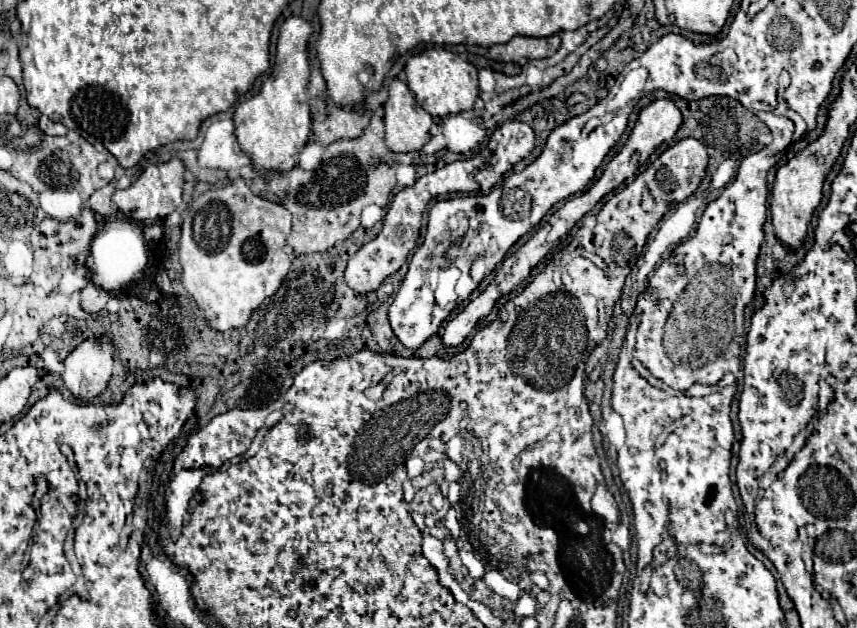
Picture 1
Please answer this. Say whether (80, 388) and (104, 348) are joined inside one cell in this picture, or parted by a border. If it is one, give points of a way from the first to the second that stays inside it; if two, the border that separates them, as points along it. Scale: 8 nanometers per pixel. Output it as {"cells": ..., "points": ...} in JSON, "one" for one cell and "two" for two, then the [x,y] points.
{"cells":"one","points":[[97,360]]}

